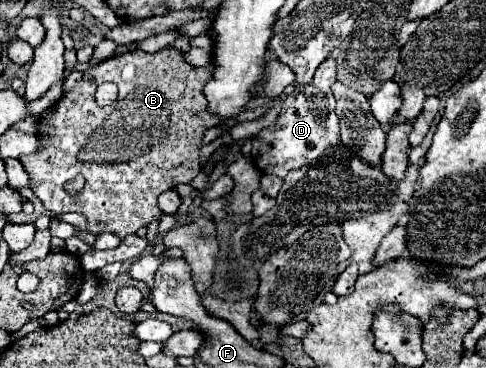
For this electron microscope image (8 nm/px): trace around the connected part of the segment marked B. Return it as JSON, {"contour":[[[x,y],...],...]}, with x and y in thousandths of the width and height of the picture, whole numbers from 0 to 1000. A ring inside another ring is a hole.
{"contour":[[[354,125],[317,147],[276,136],[214,163],[198,185],[177,190],[173,212],[144,250],[136,250],[123,283],[111,288],[111,299],[103,293],[86,310],[74,359],[86,402],[62,424],[41,429],[66,484],[66,522],[107,582],[156,576],[177,587],[181,625],[189,636],[239,630],[255,647],[276,636],[288,614],[305,614],[313,598],[333,587],[325,565],[325,533],[342,516],[358,516],[370,500],[395,500],[395,489],[407,478],[420,359],[457,332],[453,315],[436,315],[436,304],[428,304],[424,261],[416,261],[416,239],[428,217],[436,217],[436,207],[440,179],[391,179],[379,163],[379,141]],[[210,223],[243,228],[243,266],[214,293],[193,272],[198,234]],[[160,473],[177,484],[177,505],[156,533],[144,533],[132,516],[132,500],[152,489]]]}

